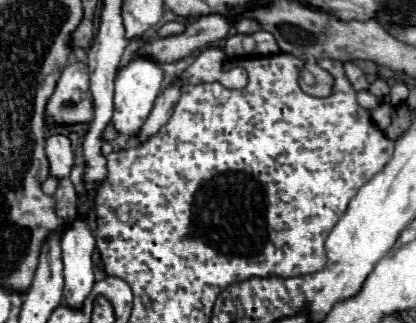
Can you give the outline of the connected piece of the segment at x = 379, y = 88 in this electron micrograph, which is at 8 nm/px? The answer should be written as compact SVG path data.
M375 80L371 86L369 86L369 92L375 94L379 100L389 100L389 86L385 80Z

